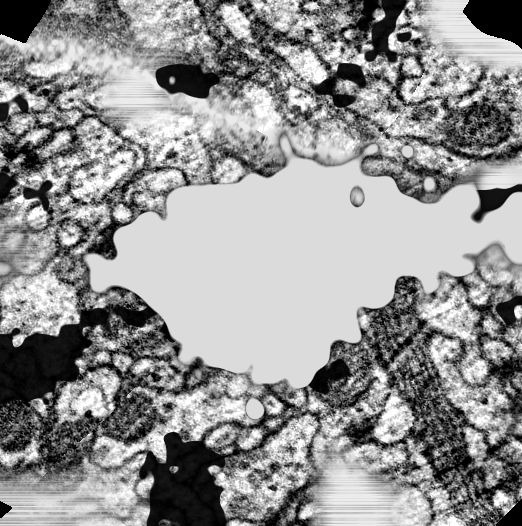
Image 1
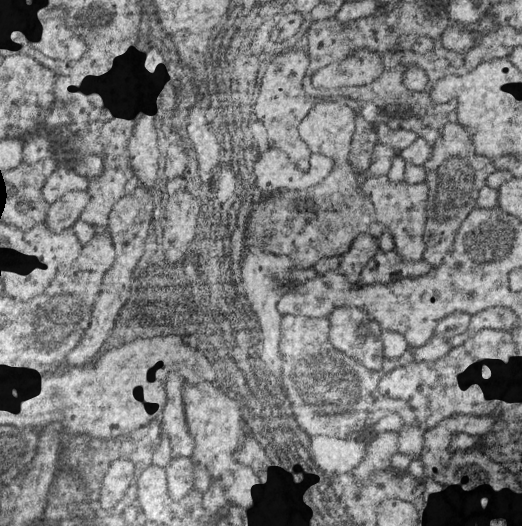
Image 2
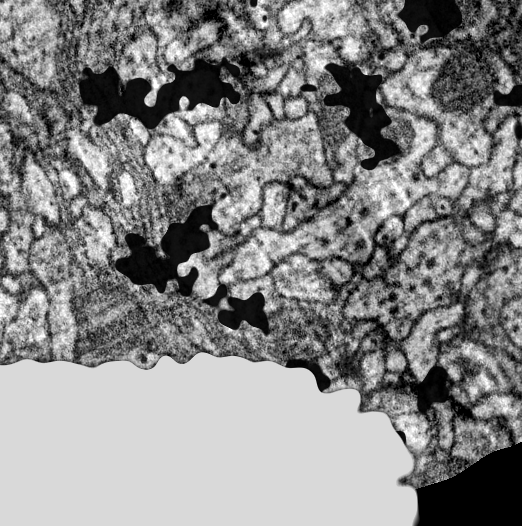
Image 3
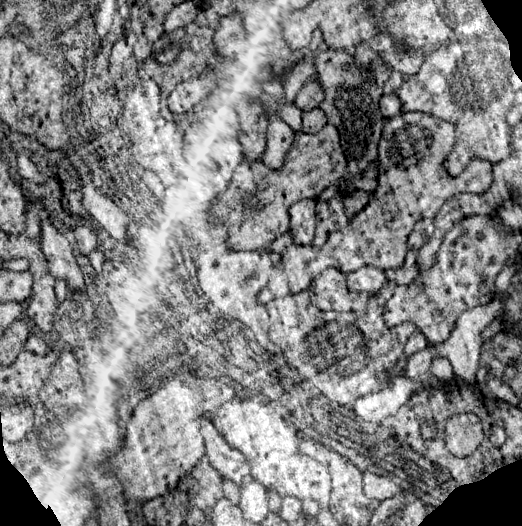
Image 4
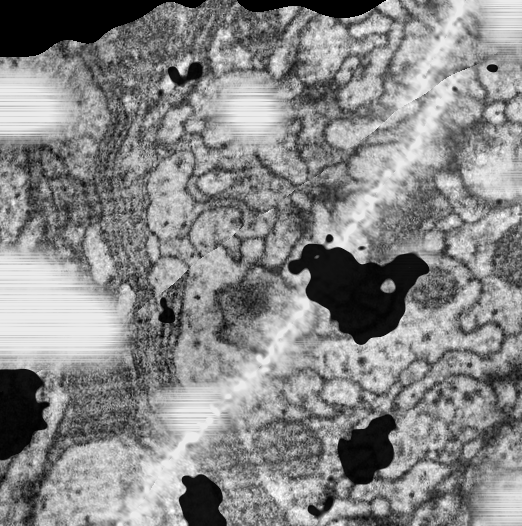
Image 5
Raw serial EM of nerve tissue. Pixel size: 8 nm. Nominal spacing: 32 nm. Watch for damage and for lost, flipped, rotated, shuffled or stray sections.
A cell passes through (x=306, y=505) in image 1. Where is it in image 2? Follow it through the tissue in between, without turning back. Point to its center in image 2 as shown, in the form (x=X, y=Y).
(x=461, y=441)

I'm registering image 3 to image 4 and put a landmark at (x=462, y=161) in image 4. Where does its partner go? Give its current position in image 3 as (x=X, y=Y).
(x=439, y=162)

